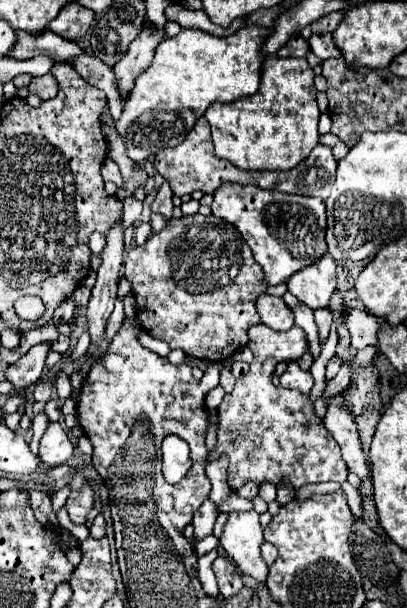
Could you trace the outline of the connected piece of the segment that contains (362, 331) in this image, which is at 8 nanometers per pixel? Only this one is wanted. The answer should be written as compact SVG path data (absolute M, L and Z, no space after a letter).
M348 309L344 315L344 323L350 331L350 347L362 349L366 345L378 345L378 319L366 311Z

